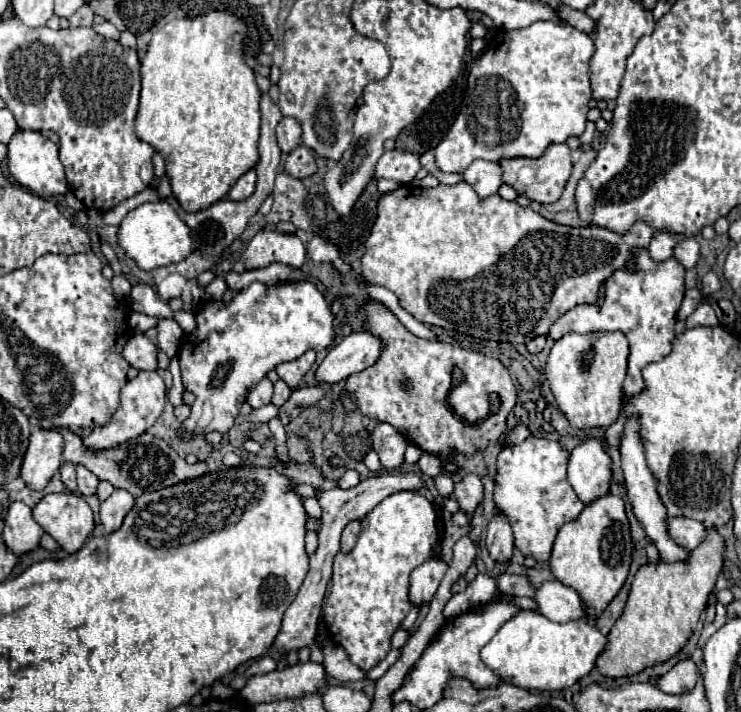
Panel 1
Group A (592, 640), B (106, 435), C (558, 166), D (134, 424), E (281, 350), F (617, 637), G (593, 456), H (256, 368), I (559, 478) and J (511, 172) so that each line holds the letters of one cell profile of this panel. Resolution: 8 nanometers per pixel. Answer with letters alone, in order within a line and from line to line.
A
B D
C J
E H
F
G
I

